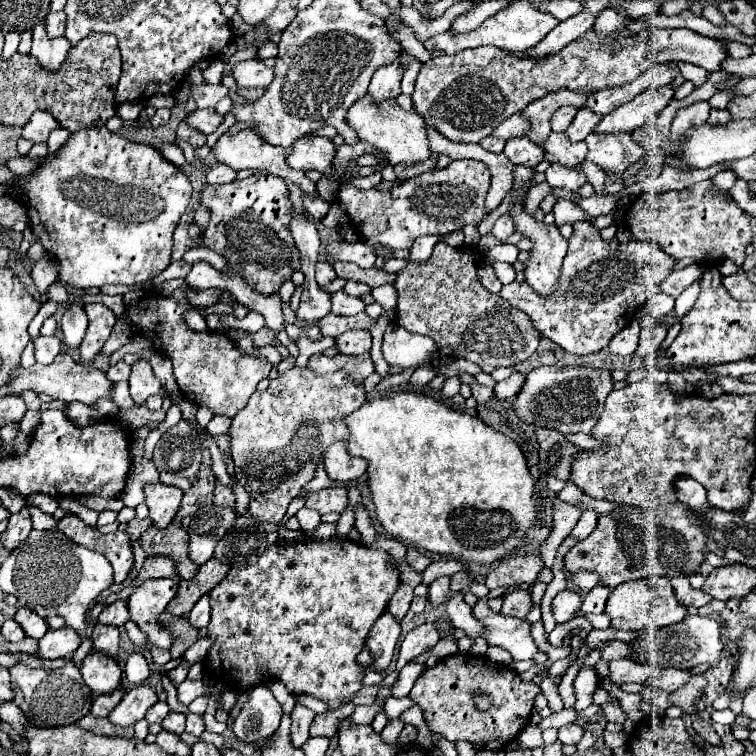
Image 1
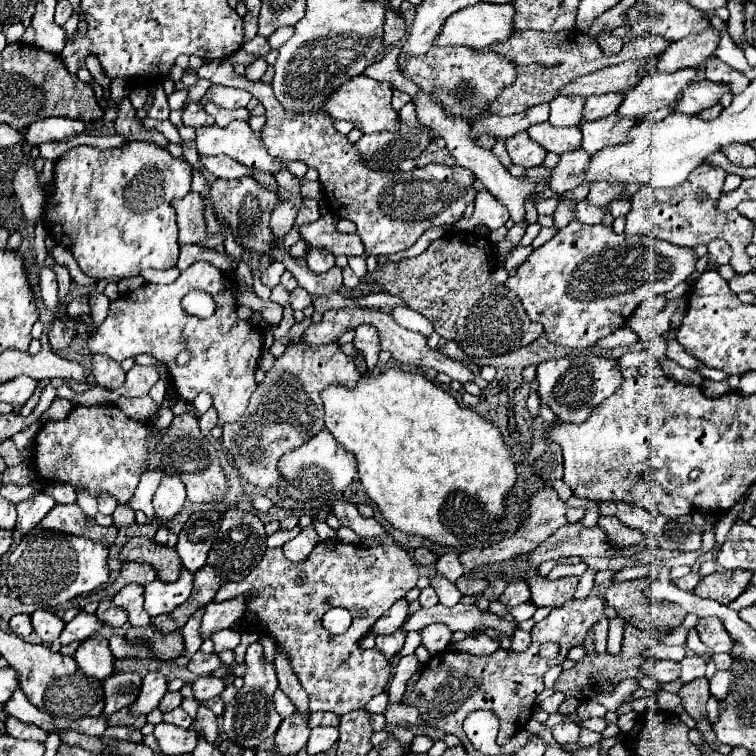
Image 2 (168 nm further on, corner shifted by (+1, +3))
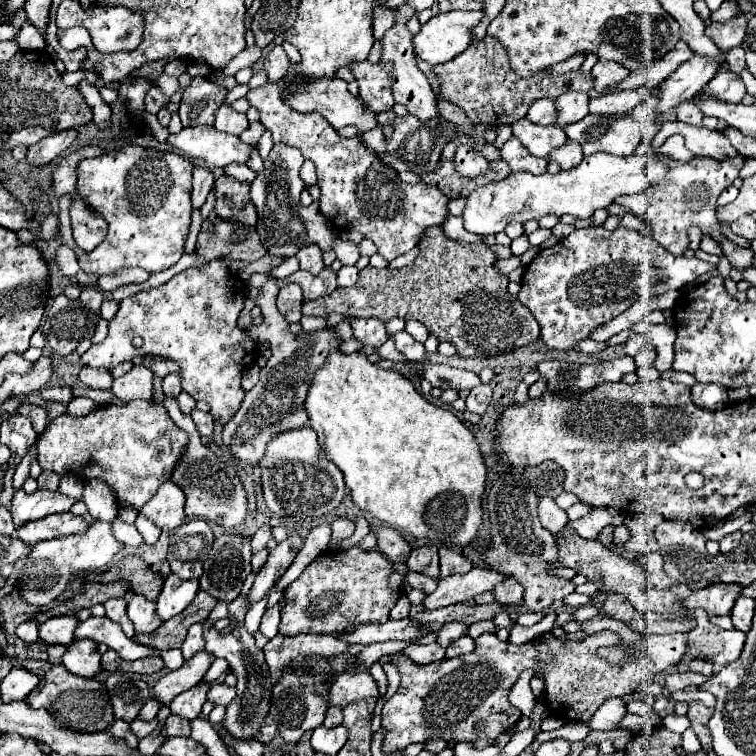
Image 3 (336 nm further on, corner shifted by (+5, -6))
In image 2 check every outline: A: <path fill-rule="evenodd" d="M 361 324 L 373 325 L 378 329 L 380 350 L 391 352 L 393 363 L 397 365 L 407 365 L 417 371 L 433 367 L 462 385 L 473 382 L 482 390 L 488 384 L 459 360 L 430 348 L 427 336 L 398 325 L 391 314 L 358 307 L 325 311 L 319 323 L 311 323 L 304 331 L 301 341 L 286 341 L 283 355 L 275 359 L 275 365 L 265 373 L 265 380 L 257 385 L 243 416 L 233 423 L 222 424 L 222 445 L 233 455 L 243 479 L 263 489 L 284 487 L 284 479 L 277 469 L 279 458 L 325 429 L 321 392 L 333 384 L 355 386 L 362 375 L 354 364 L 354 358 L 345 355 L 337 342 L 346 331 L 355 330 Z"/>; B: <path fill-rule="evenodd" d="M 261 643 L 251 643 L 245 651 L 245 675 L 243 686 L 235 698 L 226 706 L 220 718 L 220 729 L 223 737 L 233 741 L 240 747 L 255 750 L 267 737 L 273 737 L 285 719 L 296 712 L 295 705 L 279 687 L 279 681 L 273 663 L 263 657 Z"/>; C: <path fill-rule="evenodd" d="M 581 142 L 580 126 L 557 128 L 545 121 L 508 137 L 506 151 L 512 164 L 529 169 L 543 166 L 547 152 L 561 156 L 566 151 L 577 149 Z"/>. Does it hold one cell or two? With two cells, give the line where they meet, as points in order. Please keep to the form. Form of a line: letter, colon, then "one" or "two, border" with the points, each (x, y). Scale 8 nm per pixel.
A: one
B: two, border (277, 687), (272, 697), (272, 704), (282, 718)
C: two, border (526, 132), (534, 141), (548, 151)

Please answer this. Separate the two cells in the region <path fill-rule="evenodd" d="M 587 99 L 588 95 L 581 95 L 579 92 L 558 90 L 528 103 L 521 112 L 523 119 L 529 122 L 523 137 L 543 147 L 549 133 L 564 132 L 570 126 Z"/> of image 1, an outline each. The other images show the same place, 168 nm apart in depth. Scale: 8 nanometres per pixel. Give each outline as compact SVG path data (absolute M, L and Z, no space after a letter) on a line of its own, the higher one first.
M558 90L535 102L528 103L521 112L523 119L529 122L528 130L523 137L543 147L546 136L551 133L552 114L562 106L574 106L580 109L587 99L588 95L581 95L579 92Z
M562 106L552 114L550 118L551 132L564 132L574 120L579 108L574 106Z

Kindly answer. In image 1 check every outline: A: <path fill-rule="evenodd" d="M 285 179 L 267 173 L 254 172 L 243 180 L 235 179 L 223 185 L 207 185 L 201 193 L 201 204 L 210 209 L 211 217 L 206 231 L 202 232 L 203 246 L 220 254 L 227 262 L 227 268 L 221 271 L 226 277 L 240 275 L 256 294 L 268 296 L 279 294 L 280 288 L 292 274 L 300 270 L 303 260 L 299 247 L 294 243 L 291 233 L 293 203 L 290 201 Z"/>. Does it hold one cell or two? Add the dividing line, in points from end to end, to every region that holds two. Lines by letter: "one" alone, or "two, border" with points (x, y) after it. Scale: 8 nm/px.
A: one

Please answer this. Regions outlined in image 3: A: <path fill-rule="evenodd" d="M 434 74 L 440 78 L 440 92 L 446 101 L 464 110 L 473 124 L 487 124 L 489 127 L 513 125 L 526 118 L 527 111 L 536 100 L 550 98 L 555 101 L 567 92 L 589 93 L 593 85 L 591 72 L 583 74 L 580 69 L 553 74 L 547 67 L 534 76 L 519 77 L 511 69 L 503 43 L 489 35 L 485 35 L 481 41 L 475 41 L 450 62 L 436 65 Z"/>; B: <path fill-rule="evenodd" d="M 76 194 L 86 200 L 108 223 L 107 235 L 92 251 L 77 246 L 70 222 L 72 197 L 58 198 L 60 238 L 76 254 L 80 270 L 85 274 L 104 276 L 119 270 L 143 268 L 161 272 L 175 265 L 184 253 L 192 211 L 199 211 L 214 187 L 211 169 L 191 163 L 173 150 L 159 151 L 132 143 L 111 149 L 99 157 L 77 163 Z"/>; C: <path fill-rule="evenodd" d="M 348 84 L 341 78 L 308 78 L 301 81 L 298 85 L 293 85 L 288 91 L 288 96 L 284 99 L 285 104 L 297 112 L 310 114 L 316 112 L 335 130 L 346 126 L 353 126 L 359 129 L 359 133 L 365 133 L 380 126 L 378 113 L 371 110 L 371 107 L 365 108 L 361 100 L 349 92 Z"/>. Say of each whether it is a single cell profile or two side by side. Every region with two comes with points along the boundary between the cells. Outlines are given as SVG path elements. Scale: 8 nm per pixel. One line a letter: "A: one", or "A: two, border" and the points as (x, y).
A: one
B: two, border (195, 164), (191, 171), (190, 203), (192, 210)
C: one

